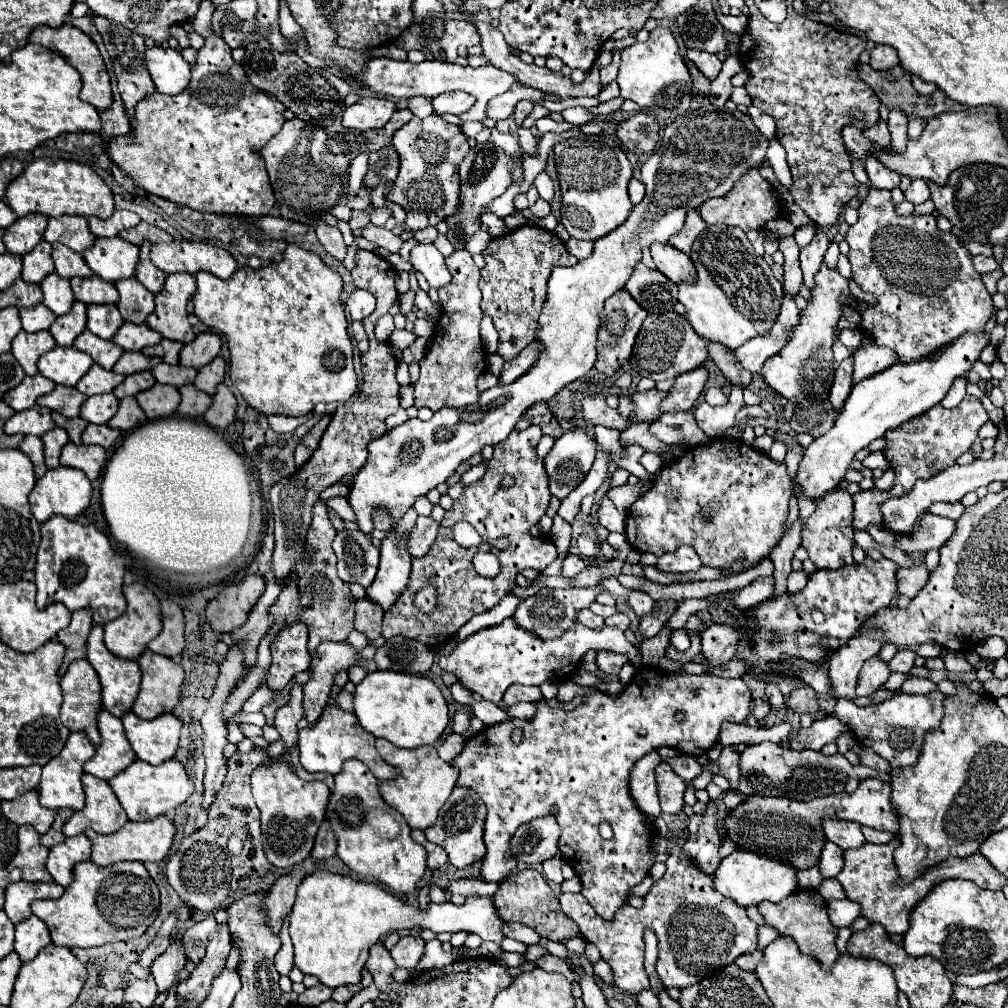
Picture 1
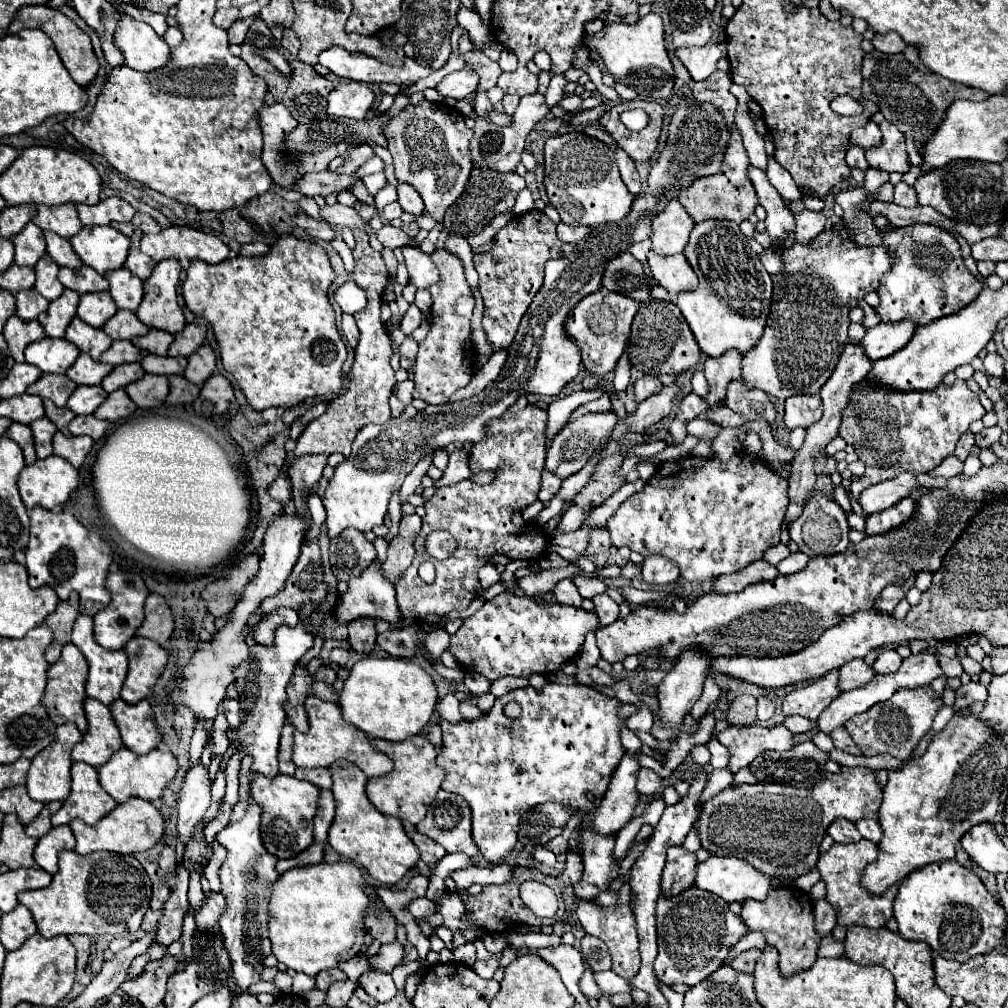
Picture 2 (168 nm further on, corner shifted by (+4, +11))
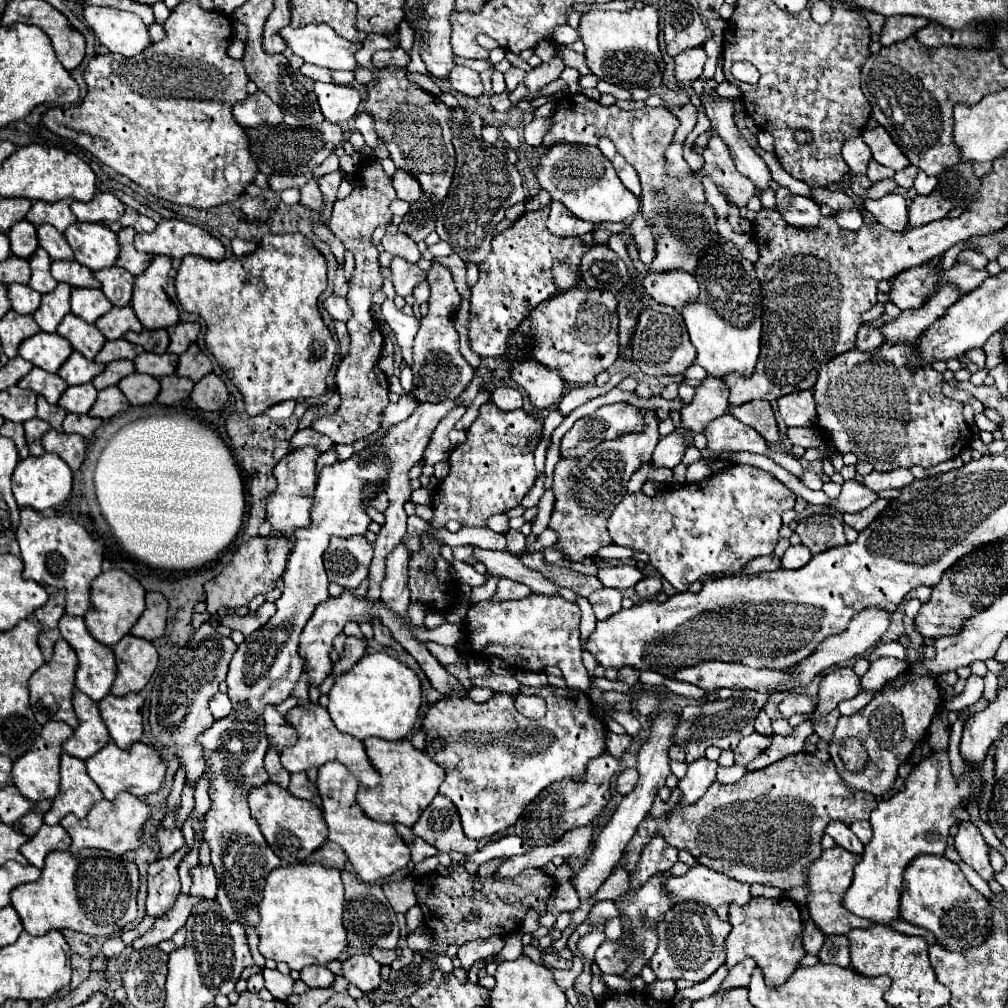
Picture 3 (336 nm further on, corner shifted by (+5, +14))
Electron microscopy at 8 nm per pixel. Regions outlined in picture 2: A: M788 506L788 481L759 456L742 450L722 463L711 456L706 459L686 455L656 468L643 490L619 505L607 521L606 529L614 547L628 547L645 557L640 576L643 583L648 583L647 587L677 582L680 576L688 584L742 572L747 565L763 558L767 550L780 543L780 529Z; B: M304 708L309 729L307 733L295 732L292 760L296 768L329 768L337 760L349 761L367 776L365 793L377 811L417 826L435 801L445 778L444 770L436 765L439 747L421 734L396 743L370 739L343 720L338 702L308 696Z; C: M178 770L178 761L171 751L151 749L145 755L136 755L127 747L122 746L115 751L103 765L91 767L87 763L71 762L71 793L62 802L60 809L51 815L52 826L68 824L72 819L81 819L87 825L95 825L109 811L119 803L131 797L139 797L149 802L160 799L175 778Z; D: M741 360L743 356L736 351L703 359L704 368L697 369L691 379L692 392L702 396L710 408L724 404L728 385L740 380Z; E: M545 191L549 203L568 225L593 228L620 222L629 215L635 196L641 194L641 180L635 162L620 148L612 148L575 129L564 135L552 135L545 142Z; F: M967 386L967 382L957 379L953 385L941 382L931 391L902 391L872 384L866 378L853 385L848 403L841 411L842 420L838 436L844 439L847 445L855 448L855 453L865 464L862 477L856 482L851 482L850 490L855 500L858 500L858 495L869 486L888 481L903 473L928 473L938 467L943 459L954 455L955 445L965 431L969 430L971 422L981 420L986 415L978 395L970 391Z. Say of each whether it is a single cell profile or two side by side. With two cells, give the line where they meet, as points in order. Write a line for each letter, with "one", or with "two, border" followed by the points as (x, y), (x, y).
A: two, border (645, 558), (649, 555), (662, 555), (675, 564), (680, 575)
B: two, border (370, 739), (369, 742), (382, 752), (393, 763), (393, 766), (385, 775), (368, 778)
C: two, border (96, 768), (98, 782), (118, 803)
D: two, border (704, 368), (707, 391), (701, 395)
E: two, border (616, 148), (614, 158), (619, 176), (626, 188), (634, 196)
F: one

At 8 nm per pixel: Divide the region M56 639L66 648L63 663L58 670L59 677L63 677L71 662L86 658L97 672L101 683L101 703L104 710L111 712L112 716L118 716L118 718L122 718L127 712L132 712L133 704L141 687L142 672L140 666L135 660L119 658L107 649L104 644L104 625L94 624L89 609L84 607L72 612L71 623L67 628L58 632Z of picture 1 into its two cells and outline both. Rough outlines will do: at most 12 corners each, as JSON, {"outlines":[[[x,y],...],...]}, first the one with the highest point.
{"outlines":[[[86,607],[72,612],[71,623],[56,639],[66,648],[59,677],[71,662],[87,656],[93,628]],[[94,624],[86,659],[101,683],[101,703],[112,716],[132,712],[142,672],[104,644]]]}

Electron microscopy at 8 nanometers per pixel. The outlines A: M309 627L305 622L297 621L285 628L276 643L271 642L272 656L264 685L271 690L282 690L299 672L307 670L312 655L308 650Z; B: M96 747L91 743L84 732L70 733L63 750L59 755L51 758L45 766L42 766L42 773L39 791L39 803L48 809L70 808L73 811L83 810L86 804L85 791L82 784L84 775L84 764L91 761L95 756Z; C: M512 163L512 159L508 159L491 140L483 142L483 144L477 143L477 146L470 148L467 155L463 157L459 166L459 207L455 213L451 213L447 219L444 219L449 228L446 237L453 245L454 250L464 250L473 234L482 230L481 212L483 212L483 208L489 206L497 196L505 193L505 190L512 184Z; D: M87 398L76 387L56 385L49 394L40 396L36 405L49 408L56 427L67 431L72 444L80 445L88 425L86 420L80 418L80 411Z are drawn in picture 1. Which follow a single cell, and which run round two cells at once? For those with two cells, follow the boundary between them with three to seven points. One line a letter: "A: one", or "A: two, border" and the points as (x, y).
A: one
B: one
C: one
D: two, border (52, 411), (58, 411), (67, 417), (79, 417)

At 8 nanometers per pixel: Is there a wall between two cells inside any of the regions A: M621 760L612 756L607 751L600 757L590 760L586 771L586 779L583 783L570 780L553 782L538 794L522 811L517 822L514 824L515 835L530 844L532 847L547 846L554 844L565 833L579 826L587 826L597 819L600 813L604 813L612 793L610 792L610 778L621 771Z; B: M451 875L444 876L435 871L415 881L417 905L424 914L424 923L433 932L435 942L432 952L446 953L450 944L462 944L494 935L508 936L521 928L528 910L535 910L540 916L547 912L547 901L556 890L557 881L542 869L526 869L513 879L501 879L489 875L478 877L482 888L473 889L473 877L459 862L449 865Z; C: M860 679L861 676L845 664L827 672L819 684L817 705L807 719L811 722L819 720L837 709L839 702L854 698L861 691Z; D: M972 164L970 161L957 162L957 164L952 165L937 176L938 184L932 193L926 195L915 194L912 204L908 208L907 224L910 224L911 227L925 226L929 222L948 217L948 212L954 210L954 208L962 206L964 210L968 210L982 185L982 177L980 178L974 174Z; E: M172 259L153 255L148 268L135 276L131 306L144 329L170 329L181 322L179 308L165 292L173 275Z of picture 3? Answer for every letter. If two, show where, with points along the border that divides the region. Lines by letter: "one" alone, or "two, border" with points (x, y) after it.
A: one
B: one
C: one
D: one
E: one

